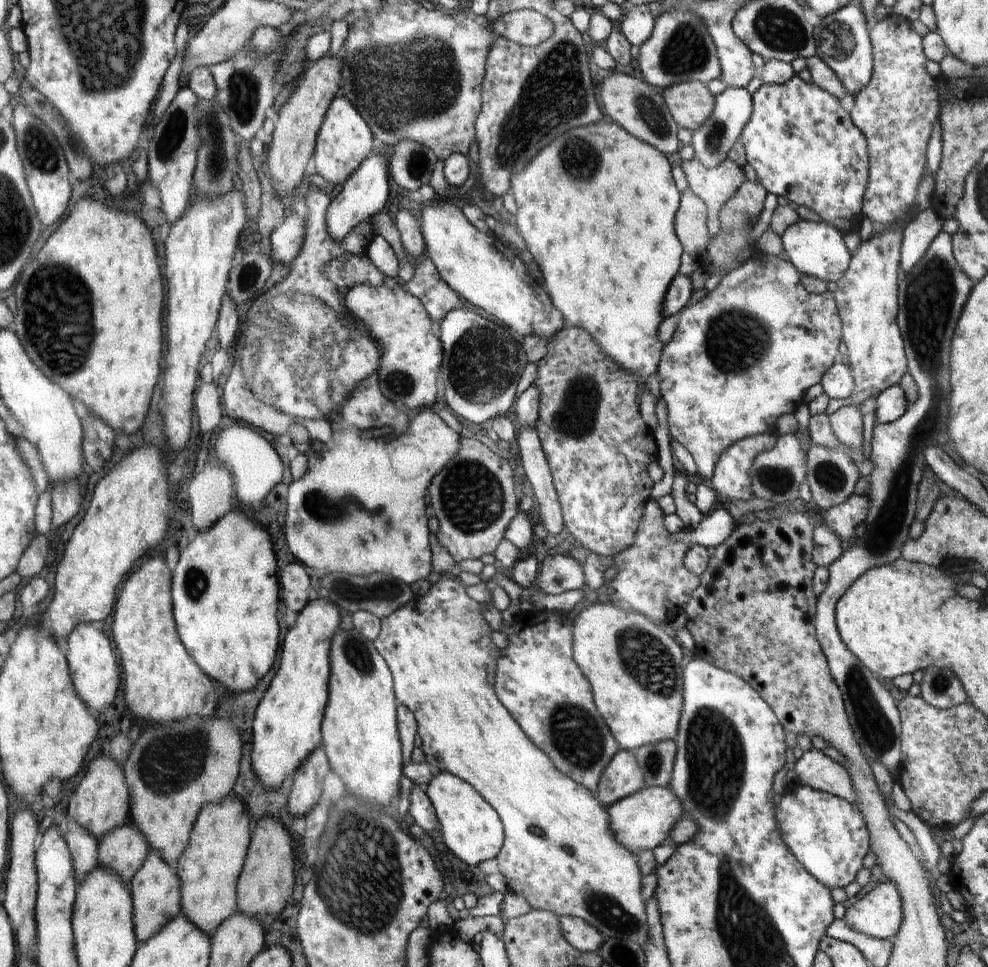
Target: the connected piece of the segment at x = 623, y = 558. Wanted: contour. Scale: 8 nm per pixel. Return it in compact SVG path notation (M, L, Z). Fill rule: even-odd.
M654 500L644 505L634 542L616 555L614 565L620 568L619 574L607 582L610 603L647 616L661 625L664 621L671 622L675 616L683 612L688 597L700 582L699 577L689 573L683 565L684 555L691 545L684 541L667 541L671 531L665 520L666 516Z

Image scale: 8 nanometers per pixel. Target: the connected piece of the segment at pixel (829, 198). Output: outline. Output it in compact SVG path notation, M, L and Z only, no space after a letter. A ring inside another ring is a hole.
M796 74L789 81L784 82L784 84L764 83L751 97L753 98L753 111L748 124L742 129L739 139L742 141L742 146L744 146L747 163L754 168L757 174L757 181L760 182L767 192L776 194L783 203L793 205L794 207L799 205L806 206L806 208L814 210L825 223L832 225L842 234L856 231L858 221L862 216L863 196L869 175L869 154L867 151L867 140L860 132L860 129L852 122L848 112L840 105L840 101L829 92L818 88L814 83L802 81Z

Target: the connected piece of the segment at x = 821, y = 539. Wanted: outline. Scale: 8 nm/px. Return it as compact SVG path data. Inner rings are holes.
M814 518L813 561L816 567L829 566L842 556L842 544L837 536L820 520Z

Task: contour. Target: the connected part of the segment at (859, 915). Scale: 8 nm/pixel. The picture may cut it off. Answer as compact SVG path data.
M896 883L877 885L847 909L844 920L871 937L887 939L896 934L903 921L902 899Z

